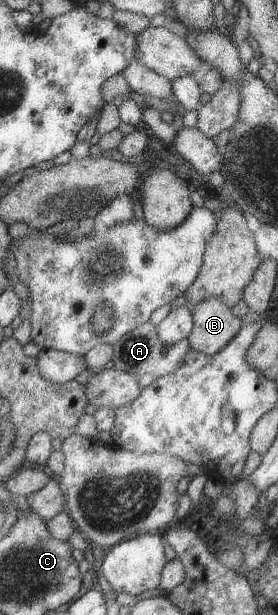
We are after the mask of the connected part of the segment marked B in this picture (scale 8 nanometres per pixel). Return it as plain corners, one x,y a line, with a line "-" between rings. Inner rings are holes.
211,296
190,306
193,314
193,330
188,339
197,352
213,355
223,350
227,343
239,334
244,322
219,296

